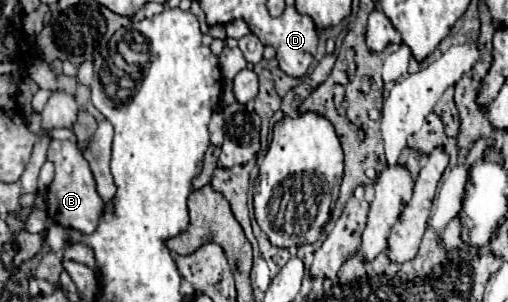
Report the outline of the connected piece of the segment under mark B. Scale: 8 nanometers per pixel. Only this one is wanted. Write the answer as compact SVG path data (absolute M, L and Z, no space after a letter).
M53 140L47 158L55 164L55 178L47 192L47 214L63 228L75 228L83 234L91 234L97 228L99 216L103 212L103 200L95 190L89 162L83 158L77 144L69 140Z

